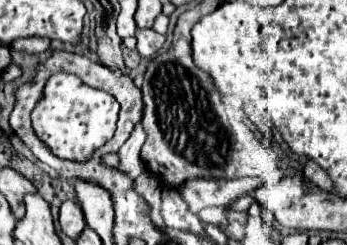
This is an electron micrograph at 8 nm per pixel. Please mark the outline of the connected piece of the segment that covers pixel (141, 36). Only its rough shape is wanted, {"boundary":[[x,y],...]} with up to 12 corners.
{"boundary":[[154,28],[136,32],[142,58],[152,58],[164,44]]}

